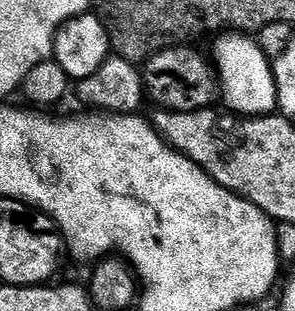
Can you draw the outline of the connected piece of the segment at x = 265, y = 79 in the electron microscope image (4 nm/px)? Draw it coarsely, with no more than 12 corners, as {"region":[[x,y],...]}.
{"region":[[253,35],[214,44],[220,96],[238,116],[265,118],[272,60]]}

